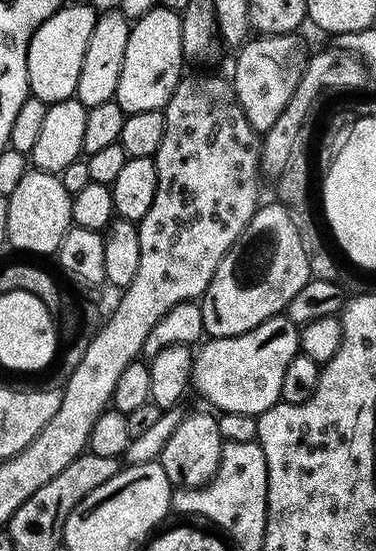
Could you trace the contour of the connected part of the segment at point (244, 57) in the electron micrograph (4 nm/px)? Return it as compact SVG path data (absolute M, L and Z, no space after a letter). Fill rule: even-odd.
M299 34L262 35L249 38L239 48L236 68L230 74L230 82L236 89L236 96L246 113L246 121L258 133L265 133L277 121L279 114L286 108L291 94L298 86L304 67L310 56L309 49L304 48Z

